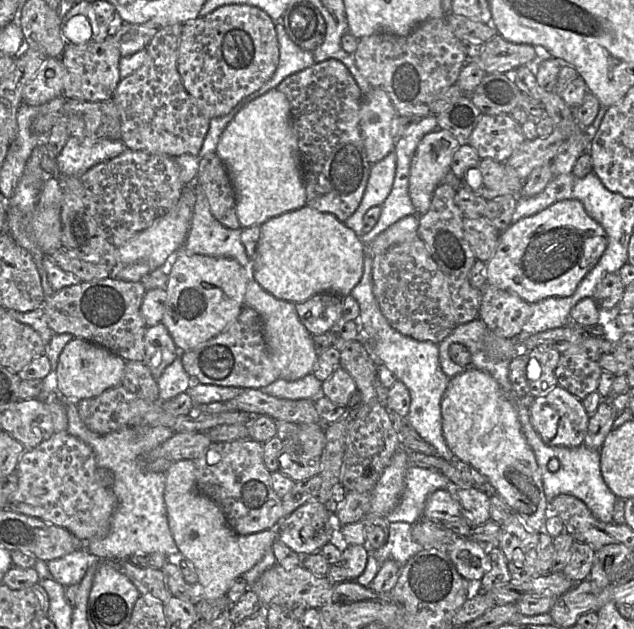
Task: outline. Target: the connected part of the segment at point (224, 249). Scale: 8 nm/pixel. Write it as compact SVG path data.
M196 181L194 191L196 202L189 233L184 242L187 253L232 258L250 269L252 258L247 255L241 242L241 227L227 228L213 216L205 191Z

